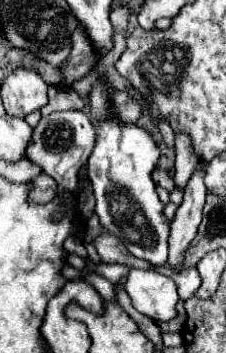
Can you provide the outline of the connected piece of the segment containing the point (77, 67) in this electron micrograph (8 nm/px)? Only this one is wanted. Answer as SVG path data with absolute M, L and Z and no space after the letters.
M83 27L71 33L71 53L67 61L59 67L61 77L71 87L75 81L83 79L91 71L91 43L87 43L87 35L83 35Z

